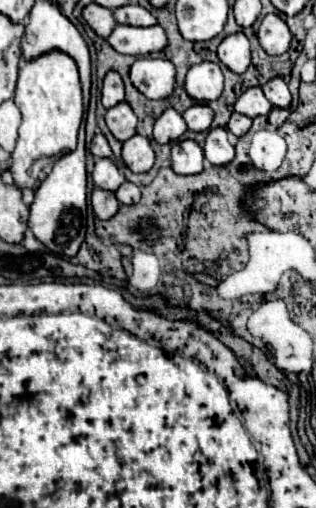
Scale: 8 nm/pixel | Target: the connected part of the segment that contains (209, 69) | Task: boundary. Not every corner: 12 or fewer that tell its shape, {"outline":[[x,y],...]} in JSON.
{"outline":[[216,63],[190,67],[184,89],[208,103],[220,97],[222,77]]}

